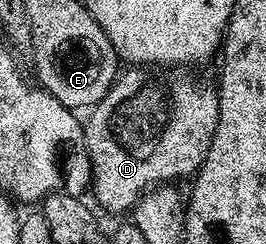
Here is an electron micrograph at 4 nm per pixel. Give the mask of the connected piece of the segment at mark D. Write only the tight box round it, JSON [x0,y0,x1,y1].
[84,65,218,212]

